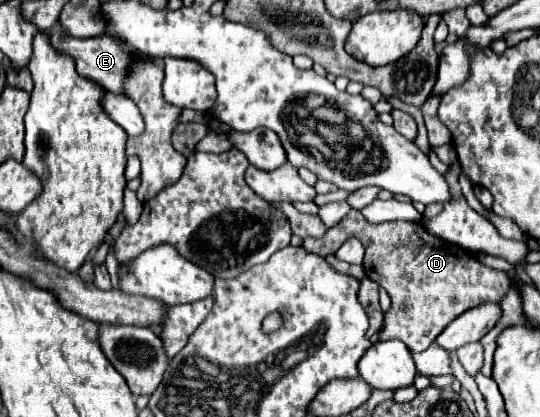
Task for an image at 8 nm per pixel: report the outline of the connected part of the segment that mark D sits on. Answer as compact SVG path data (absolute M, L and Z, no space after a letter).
M350 211L336 227L330 227L322 239L308 237L304 247L316 255L330 255L350 237L360 239L366 247L366 275L384 287L392 299L390 311L384 313L378 339L400 339L412 353L428 349L434 337L464 311L482 303L500 303L510 289L504 271L490 269L462 247L436 239L420 221L370 223L360 211Z

